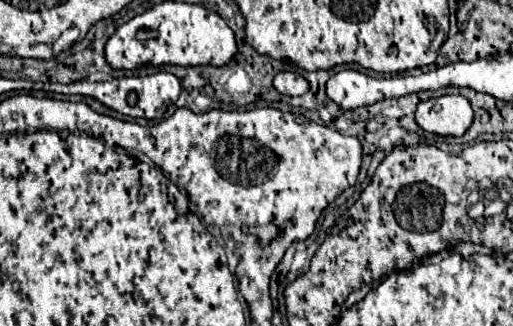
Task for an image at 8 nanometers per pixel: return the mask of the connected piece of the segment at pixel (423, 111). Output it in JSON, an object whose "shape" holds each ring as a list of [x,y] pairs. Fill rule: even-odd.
{"shape":[[[463,96],[431,98],[419,102],[415,122],[423,130],[439,136],[463,136],[473,122],[473,110]]]}

